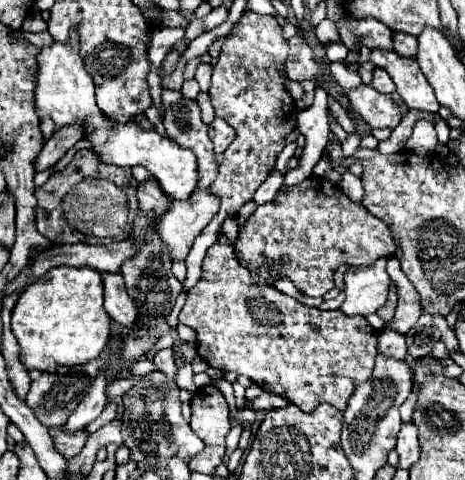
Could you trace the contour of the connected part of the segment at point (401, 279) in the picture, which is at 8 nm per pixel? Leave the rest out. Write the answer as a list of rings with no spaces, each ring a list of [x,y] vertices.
[[[388,255],[388,275],[398,285],[398,307],[392,323],[384,323],[384,329],[394,329],[404,335],[422,315],[420,295],[408,281],[408,277],[402,273],[400,263],[394,255]]]

